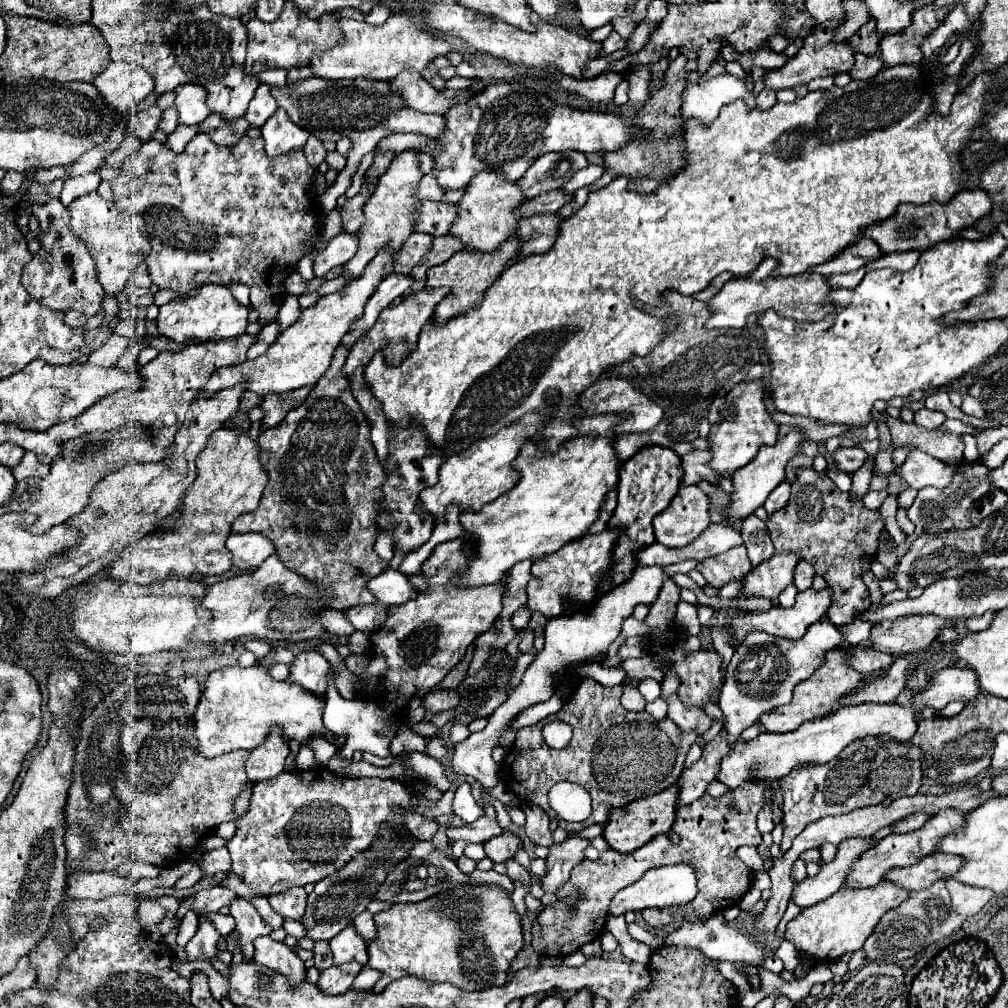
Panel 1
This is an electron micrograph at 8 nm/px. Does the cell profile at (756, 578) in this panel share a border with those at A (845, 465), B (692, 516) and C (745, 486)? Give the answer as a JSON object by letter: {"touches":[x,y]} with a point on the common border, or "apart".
{"A":"apart","B":"apart","C":"apart"}

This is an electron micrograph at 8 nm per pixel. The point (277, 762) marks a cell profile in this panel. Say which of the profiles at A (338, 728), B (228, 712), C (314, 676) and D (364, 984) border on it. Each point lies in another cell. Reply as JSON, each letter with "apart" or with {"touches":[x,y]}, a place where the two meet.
{"A":"apart","B":{"touches":[267,736]},"C":"apart","D":"apart"}

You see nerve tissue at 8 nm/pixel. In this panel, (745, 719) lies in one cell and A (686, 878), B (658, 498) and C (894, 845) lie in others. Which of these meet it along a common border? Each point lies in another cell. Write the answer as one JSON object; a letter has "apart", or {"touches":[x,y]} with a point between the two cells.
{"A":"apart","B":"apart","C":"apart"}

